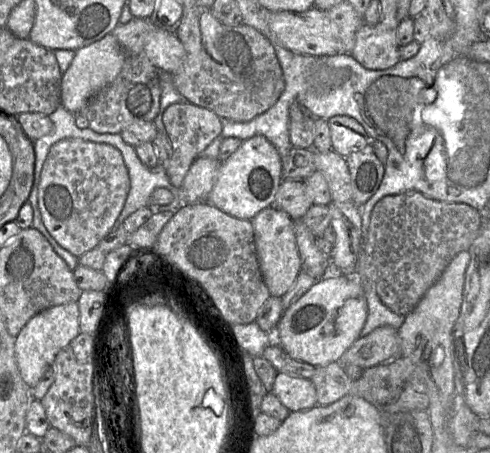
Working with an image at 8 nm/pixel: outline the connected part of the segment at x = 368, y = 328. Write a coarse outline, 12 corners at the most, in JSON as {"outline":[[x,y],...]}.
{"outline":[[358,276],[367,302],[360,337],[380,326],[399,329],[404,317],[386,307],[375,285]]}

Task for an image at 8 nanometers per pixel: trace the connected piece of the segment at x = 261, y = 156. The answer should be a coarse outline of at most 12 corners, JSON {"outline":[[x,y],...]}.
{"outline":[[266,137],[244,140],[207,202],[252,220],[272,205],[283,162]]}

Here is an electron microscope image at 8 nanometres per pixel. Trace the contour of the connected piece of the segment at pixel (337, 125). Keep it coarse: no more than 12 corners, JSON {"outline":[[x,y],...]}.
{"outline":[[346,115],[327,120],[332,150],[343,157],[370,138]]}

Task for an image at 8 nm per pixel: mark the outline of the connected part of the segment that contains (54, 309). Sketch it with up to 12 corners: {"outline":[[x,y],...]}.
{"outline":[[77,302],[34,315],[15,337],[33,388],[80,334]]}

